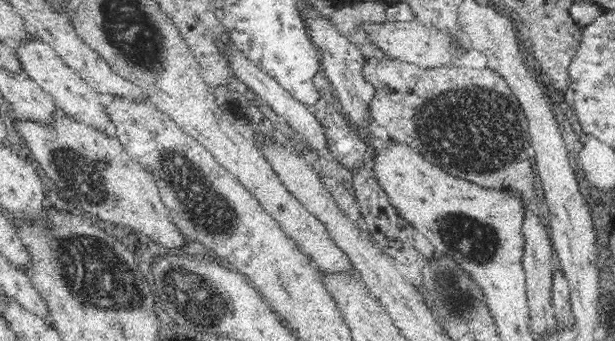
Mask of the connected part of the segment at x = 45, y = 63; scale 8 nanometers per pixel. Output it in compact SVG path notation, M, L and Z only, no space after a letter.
M36 38L27 41L23 46L17 46L17 53L23 61L23 68L27 75L38 83L38 86L54 98L59 111L69 120L73 119L77 123L83 123L91 127L97 133L103 133L107 137L116 137L116 127L113 125L113 119L109 114L107 107L101 103L101 97L89 87L87 82L67 65L58 53L52 48L50 43L45 43Z

